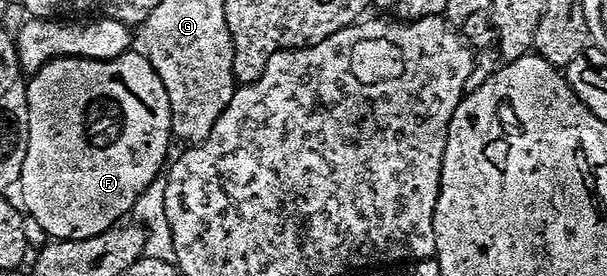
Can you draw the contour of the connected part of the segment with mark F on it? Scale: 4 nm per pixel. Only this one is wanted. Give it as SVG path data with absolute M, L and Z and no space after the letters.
M135 51L112 60L53 59L27 80L27 149L17 192L23 195L26 215L35 218L48 237L76 240L116 227L168 159L167 147L173 144L169 94L146 55Z

